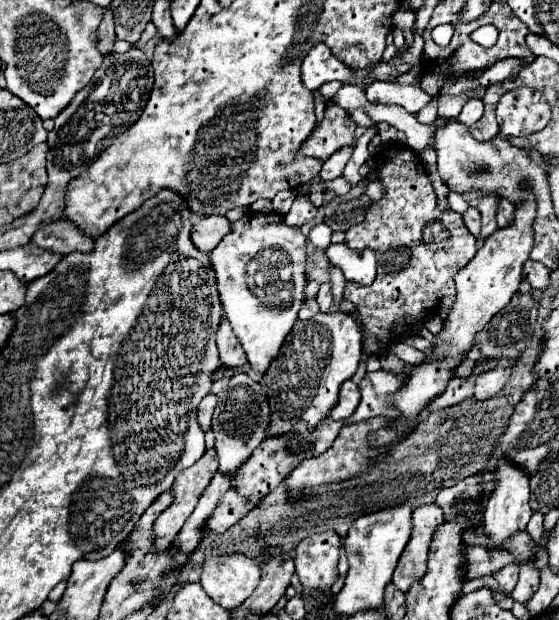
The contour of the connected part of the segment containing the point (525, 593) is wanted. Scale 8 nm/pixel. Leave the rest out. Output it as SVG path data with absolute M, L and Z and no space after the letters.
M529 561L525 565L519 565L519 583L513 589L511 597L519 603L525 603L533 595L533 591L537 591L539 575L541 575L541 571L535 567L533 561Z

